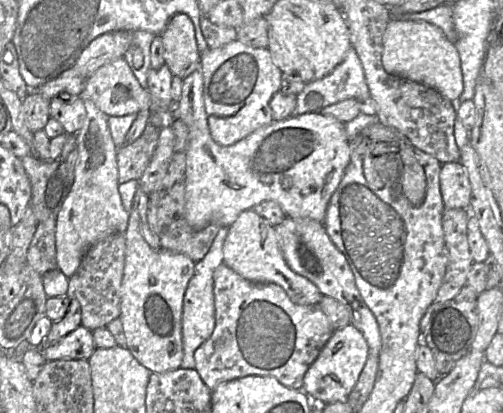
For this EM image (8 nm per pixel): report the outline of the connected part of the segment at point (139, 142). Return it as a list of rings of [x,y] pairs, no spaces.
[[[149,123],[144,131],[131,144],[117,148],[117,167],[119,184],[139,180],[147,168],[158,142],[160,129]]]

